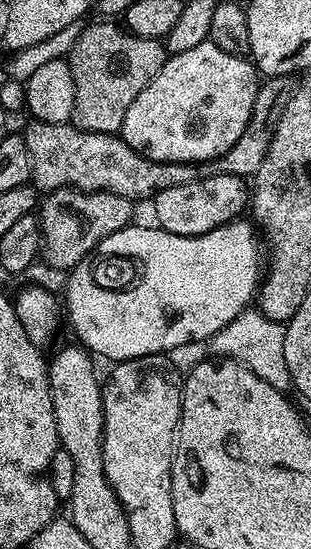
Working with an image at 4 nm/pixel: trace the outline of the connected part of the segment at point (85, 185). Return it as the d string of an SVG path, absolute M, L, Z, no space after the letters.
M32 120L28 129L22 130L25 147L29 147L31 160L31 181L36 189L50 191L53 189L80 189L86 193L112 193L128 197L132 203L139 203L146 199L154 199L161 191L171 187L178 187L199 178L209 177L213 173L212 166L207 163L169 163L168 161L150 161L142 157L133 147L124 143L122 136L114 133L94 133L79 129L70 123L58 125Z

